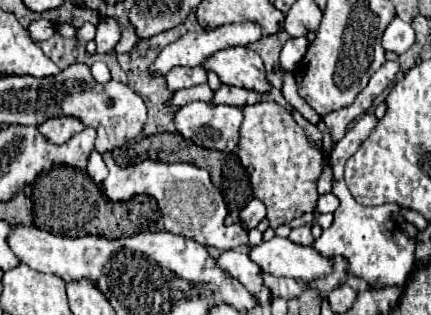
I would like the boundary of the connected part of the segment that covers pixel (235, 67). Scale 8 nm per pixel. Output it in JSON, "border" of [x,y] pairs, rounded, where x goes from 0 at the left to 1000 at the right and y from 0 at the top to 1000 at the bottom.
{"border":[[[527,149],[508,168],[494,168],[466,206],[476,225],[508,238],[513,263],[587,283],[615,295],[624,263],[615,257],[615,219],[606,181],[578,149]]]}

